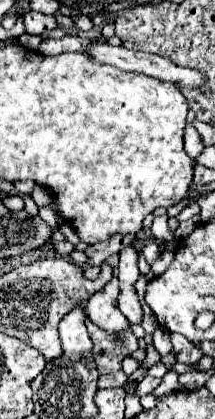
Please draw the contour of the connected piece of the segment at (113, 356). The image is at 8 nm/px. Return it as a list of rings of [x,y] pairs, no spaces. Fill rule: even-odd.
[[[87,319],[87,329],[93,341],[93,359],[97,363],[99,373],[107,375],[107,373],[115,373],[121,369],[121,361],[133,353],[135,349],[139,349],[137,337],[133,333],[125,333],[125,349],[117,349],[117,345],[113,345],[113,341],[109,341],[109,337],[105,337],[105,333],[101,333],[101,329],[97,329],[89,319]]]

